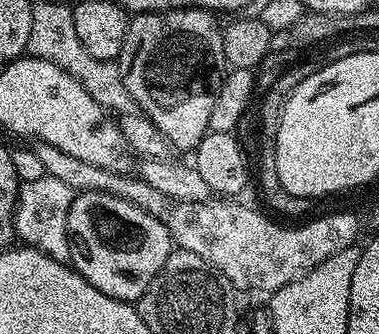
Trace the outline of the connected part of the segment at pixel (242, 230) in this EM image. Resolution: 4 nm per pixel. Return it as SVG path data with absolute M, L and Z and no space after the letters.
M39 143L36 151L40 162L44 162L44 170L46 175L55 176L60 178L60 182L64 182L69 188L74 189L75 193L80 192L103 192L104 194L112 194L116 198L122 198L128 202L132 202L140 210L144 210L148 214L152 214L165 223L167 230L170 232L170 239L175 245L183 252L191 252L196 254L200 258L204 258L204 262L208 262L208 266L212 266L216 271L223 276L225 280L230 281L234 285L235 289L241 290L242 288L246 292L266 292L265 294L272 294L276 290L280 290L284 286L288 286L292 282L296 282L300 278L304 278L304 274L311 272L316 266L320 266L320 262L324 262L328 258L332 258L332 254L340 254L340 250L345 248L355 247L356 241L354 239L358 236L358 220L350 212L334 212L331 216L322 216L319 220L310 220L307 224L302 224L299 228L285 228L282 224L277 224L274 220L269 220L262 212L257 212L254 208L245 208L244 205L238 204L242 202L231 202L226 198L211 198L204 202L184 202L183 204L172 203L168 197L164 194L160 194L160 190L152 190L152 186L148 186L140 178L135 178L130 174L123 174L120 172L113 172L112 170L104 170L100 166L92 166L92 162L80 162L80 158L72 158L72 154L64 154L64 150L56 150L51 144Z

